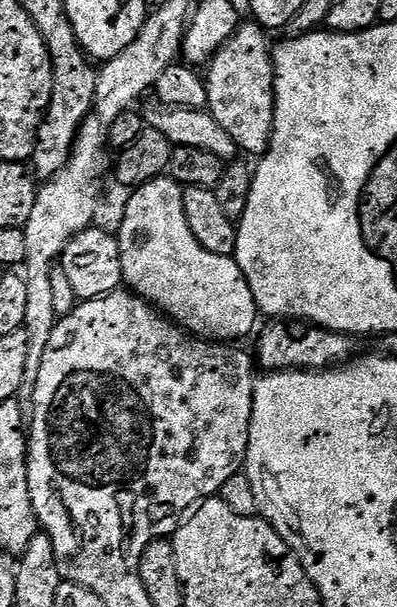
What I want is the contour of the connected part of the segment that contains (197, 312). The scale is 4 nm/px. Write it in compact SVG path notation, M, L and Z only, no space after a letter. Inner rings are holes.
M163 175L135 188L116 236L122 257L124 283L135 294L165 311L173 322L199 338L217 342L240 341L236 339L246 337L253 331L260 310L240 264L231 256L210 253L202 248L186 221L183 186L174 179Z

